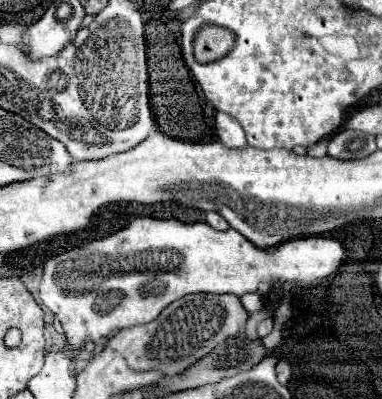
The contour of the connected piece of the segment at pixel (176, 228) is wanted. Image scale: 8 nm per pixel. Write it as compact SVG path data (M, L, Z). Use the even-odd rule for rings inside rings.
M137 217L125 229L99 239L65 251L57 257L51 257L43 267L43 279L39 285L41 301L59 317L67 341L73 349L109 337L117 329L133 327L141 323L153 321L169 303L181 299L189 293L233 293L245 295L255 293L259 283L293 283L297 287L311 287L319 285L329 275L337 273L337 269L345 263L347 253L341 243L325 245L323 235L313 237L299 237L285 243L279 243L273 249L261 249L245 239L239 231L227 229L217 231L203 221L197 223L181 223L177 219L151 219L151 217Z

